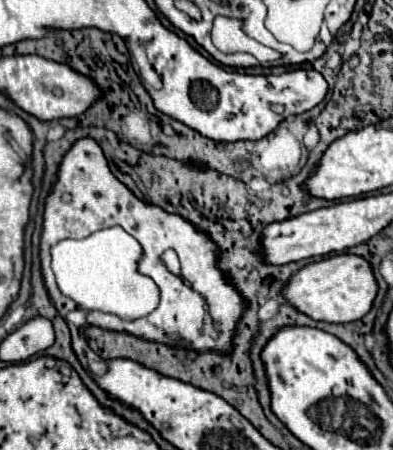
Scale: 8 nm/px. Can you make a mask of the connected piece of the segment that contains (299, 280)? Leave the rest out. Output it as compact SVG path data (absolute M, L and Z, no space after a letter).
M336 254L320 262L306 264L302 270L294 272L290 280L282 286L280 296L284 304L294 306L300 314L322 322L354 322L360 320L372 306L376 296L376 280L372 276L370 264L352 254Z

